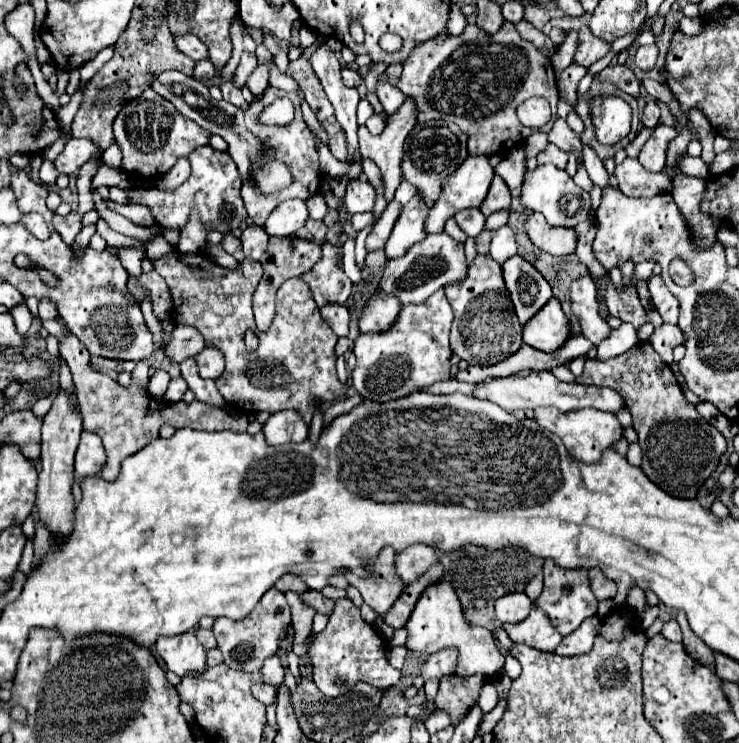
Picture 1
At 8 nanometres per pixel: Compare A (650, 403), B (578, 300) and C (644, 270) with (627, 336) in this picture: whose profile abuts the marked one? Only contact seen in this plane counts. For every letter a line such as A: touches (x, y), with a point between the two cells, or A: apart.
A: touches (618, 354)
B: touches (605, 338)
C: apart

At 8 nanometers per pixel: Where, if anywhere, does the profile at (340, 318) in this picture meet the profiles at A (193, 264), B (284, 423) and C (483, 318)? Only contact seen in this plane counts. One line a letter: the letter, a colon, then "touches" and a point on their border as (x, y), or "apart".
A: touches (327, 322)
B: apart
C: apart

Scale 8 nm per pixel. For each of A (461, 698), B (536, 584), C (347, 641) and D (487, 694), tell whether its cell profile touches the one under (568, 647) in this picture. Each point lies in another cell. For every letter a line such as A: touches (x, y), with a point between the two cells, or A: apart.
A: apart
B: apart
C: apart
D: apart

